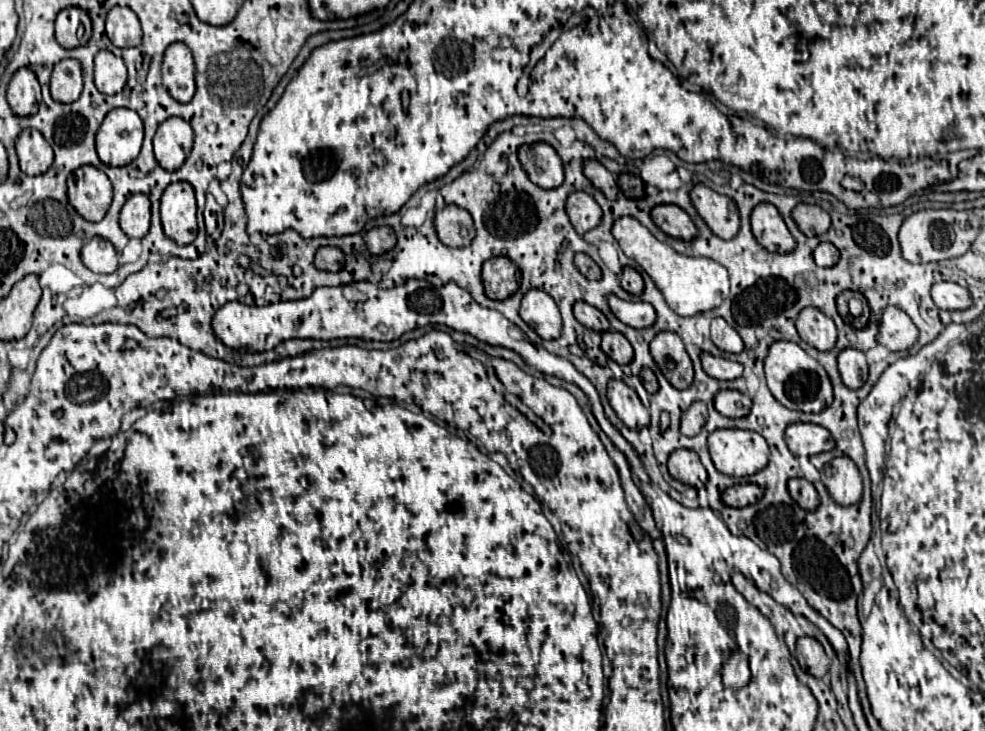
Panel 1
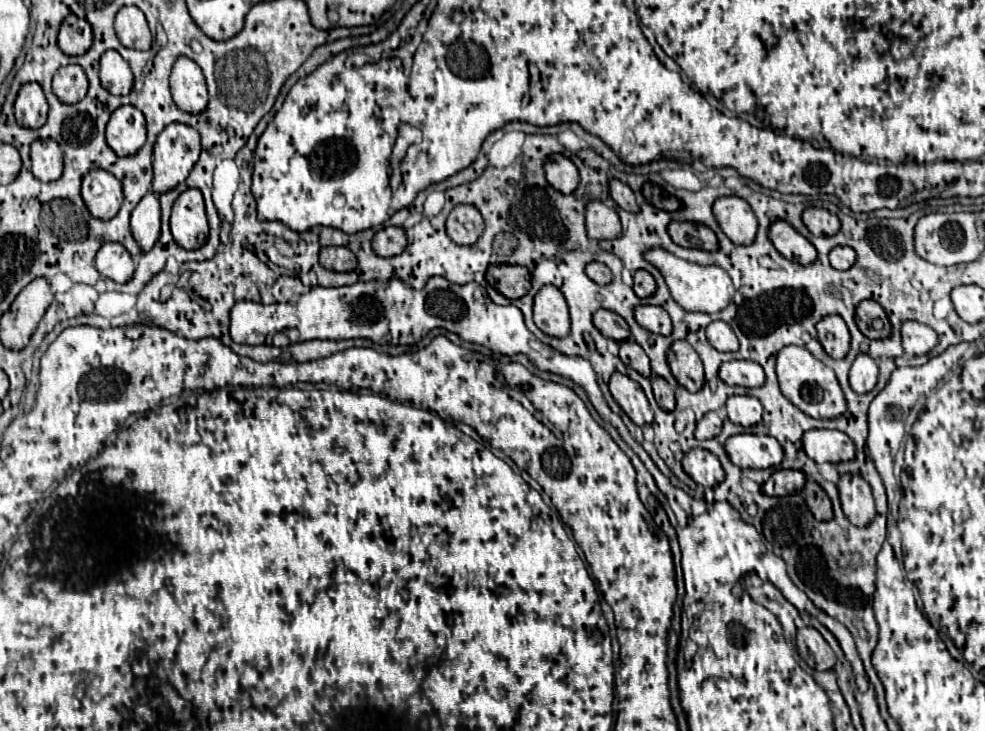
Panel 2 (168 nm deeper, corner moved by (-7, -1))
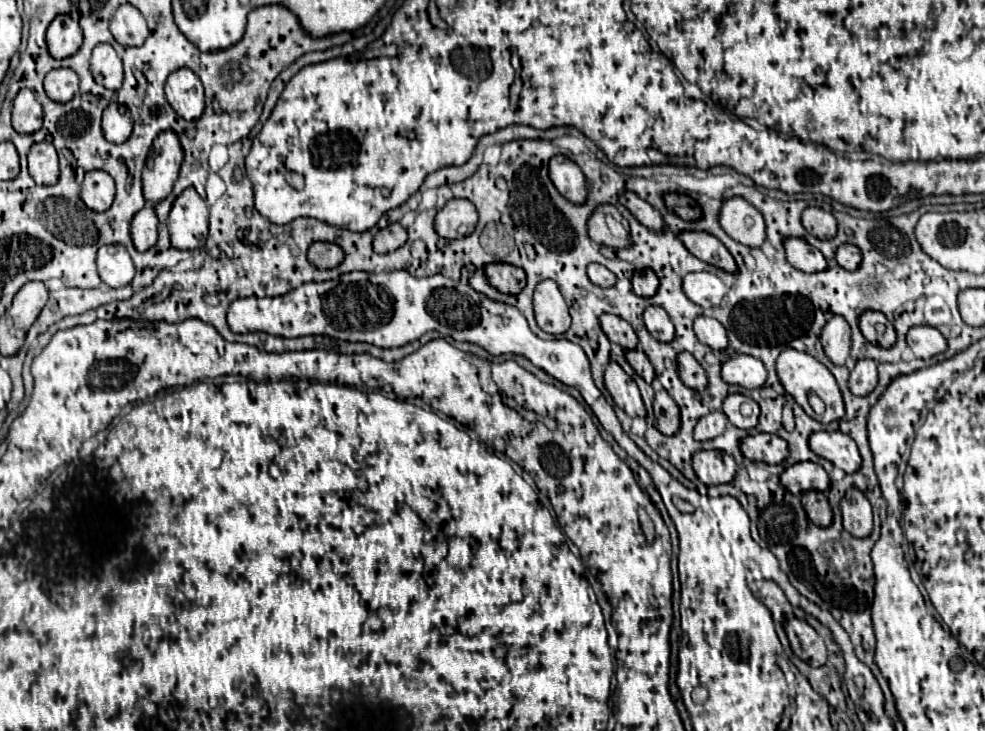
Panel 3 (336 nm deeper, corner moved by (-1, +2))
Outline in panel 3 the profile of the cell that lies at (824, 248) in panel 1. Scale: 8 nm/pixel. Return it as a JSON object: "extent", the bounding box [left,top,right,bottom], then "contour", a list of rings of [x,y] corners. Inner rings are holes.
{"extent":[836,244,862,270],"contour":[[[842,244],[838,250],[836,250],[836,262],[844,268],[844,270],[856,270],[858,264],[860,264],[862,256],[860,256],[860,250],[854,246],[854,244]]]}

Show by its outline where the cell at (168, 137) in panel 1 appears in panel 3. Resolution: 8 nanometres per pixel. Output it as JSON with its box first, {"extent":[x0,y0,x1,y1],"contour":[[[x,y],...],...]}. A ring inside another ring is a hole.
{"extent":[142,132,182,204],"contour":[[[160,132],[152,144],[148,164],[142,170],[144,198],[148,204],[156,204],[172,192],[182,166],[182,144],[176,132]]]}

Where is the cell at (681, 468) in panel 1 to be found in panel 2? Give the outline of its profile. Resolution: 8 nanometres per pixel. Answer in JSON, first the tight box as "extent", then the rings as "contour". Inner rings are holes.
{"extent":[682,449,724,487],"contour":[[[692,449],[688,455],[684,455],[682,467],[698,485],[716,487],[724,481],[724,469],[718,457],[706,449]]]}

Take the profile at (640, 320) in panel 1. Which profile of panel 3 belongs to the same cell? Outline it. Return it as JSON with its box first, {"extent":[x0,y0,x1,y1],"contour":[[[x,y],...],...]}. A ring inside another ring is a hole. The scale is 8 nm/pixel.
{"extent":[644,306,674,342],"contour":[[[648,306],[644,312],[644,324],[646,324],[648,332],[660,342],[670,342],[674,338],[674,324],[668,318],[664,308]]]}

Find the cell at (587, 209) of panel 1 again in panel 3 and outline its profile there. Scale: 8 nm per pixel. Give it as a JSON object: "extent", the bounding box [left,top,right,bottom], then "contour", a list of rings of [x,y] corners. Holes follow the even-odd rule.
{"extent":[588,204,630,248],"contour":[[[600,204],[592,216],[588,218],[588,236],[596,242],[596,244],[604,244],[604,246],[612,246],[612,248],[624,248],[628,246],[630,242],[626,238],[616,238],[612,236],[612,232],[608,230],[608,224],[606,224],[606,214],[614,216],[616,220],[622,220],[620,212],[612,206],[612,204]]]}

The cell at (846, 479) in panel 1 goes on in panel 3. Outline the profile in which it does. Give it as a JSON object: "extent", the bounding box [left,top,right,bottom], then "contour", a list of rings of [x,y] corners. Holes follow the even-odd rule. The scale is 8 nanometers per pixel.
{"extent":[840,488,872,538],"contour":[[[850,488],[840,502],[840,512],[844,518],[844,528],[856,536],[864,538],[872,530],[872,508],[866,496],[858,488]]]}

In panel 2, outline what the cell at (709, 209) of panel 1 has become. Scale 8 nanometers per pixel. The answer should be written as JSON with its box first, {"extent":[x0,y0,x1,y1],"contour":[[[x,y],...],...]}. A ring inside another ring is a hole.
{"extent":[714,197,758,245],"contour":[[[720,197],[714,203],[714,215],[720,229],[736,245],[752,245],[758,221],[750,205],[740,197]]]}

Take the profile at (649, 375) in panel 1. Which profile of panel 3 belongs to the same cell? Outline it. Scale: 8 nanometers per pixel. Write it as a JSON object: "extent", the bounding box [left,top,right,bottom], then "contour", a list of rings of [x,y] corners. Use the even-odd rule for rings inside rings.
{"extent":[654,390,680,434],"contour":[[[660,390],[654,396],[654,416],[662,434],[674,434],[680,426],[680,410],[666,390]]]}

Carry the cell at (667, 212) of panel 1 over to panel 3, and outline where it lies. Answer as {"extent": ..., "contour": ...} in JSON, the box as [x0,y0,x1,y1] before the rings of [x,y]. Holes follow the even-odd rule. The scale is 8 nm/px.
{"extent":[678,232,736,272],"contour":[[[678,232],[678,240],[700,260],[716,266],[716,268],[722,268],[726,272],[736,272],[736,262],[732,258],[732,254],[726,250],[726,246],[710,236],[708,232]]]}

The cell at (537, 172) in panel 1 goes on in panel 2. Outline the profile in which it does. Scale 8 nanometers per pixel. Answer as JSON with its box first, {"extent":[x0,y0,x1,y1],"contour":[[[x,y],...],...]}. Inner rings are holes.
{"extent":[546,155,580,193],"contour":[[[550,155],[546,159],[546,179],[552,187],[556,187],[560,193],[572,193],[576,191],[580,177],[578,177],[578,169],[576,165],[564,157],[564,155]]]}

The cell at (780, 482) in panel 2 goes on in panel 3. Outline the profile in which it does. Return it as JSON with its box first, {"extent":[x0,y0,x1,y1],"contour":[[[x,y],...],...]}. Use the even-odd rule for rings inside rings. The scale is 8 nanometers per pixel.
{"extent":[780,462,830,494],"contour":[[[798,462],[780,474],[780,484],[792,494],[802,494],[806,490],[828,490],[830,478],[820,464]]]}

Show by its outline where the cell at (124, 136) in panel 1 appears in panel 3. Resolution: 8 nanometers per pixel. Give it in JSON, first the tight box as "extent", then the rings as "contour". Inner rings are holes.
{"extent":[102,102,132,144],"contour":[[[110,102],[110,106],[104,110],[102,118],[102,132],[104,138],[112,144],[122,144],[132,134],[132,116],[130,110],[124,104]]]}

